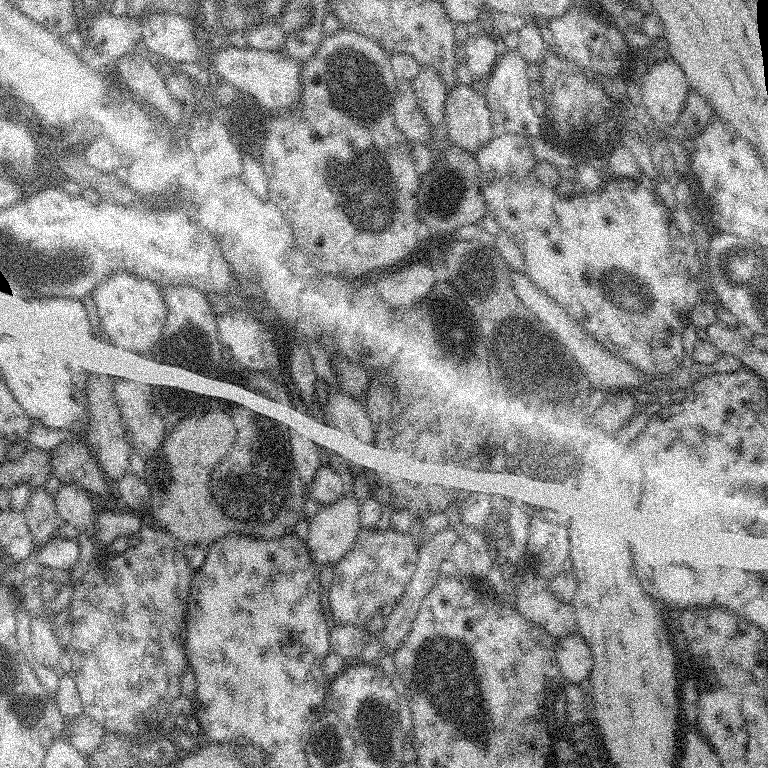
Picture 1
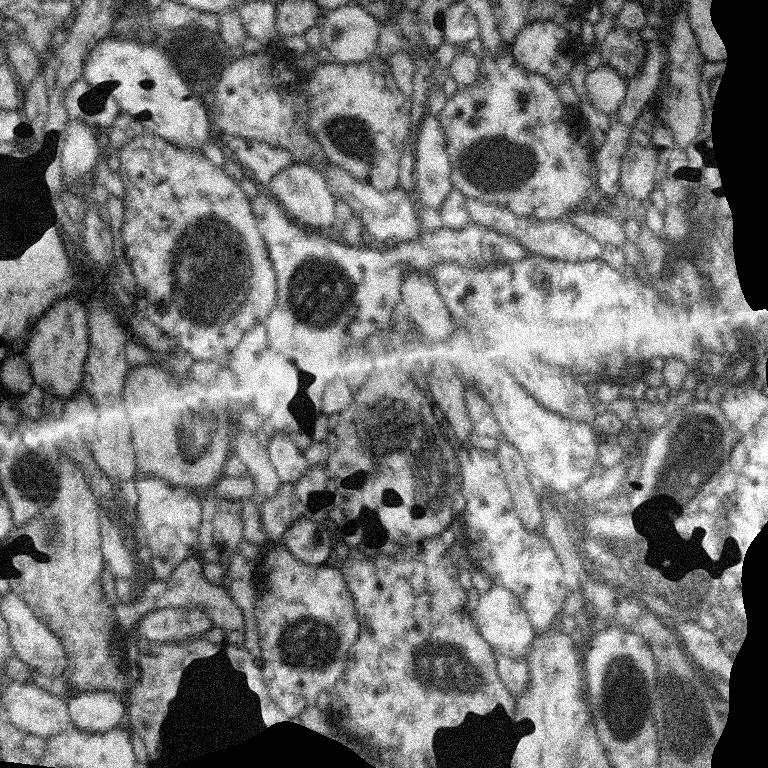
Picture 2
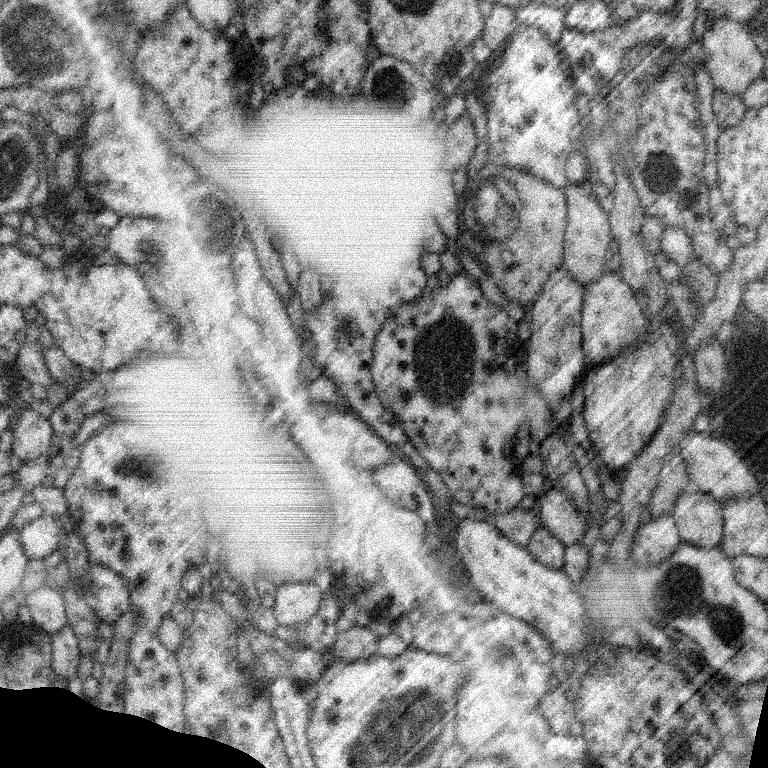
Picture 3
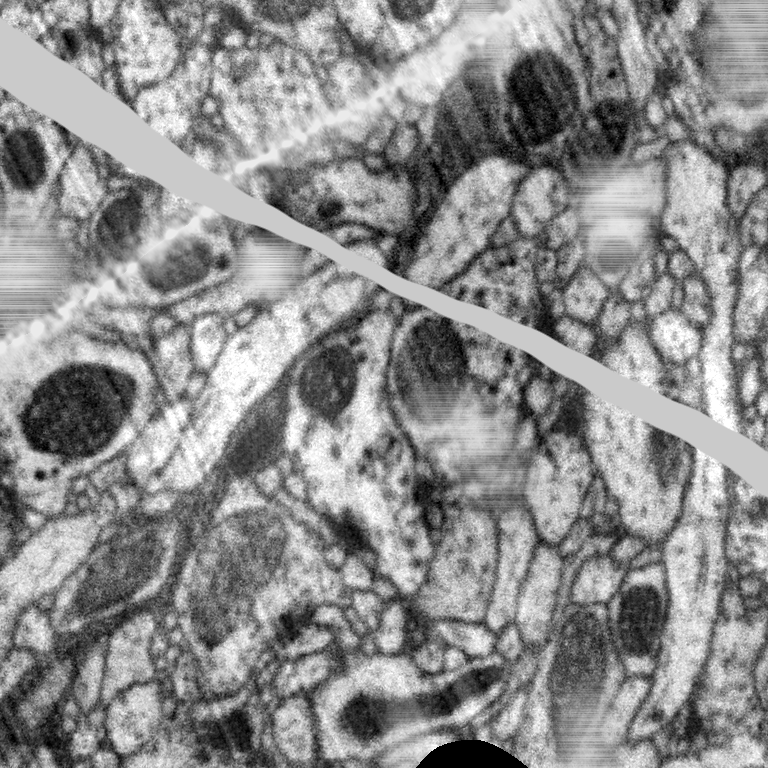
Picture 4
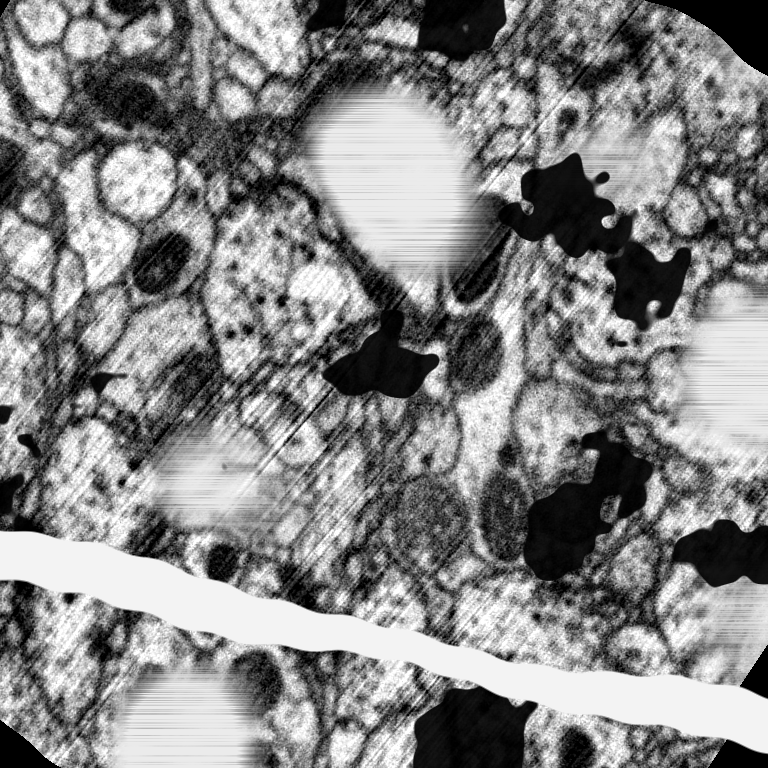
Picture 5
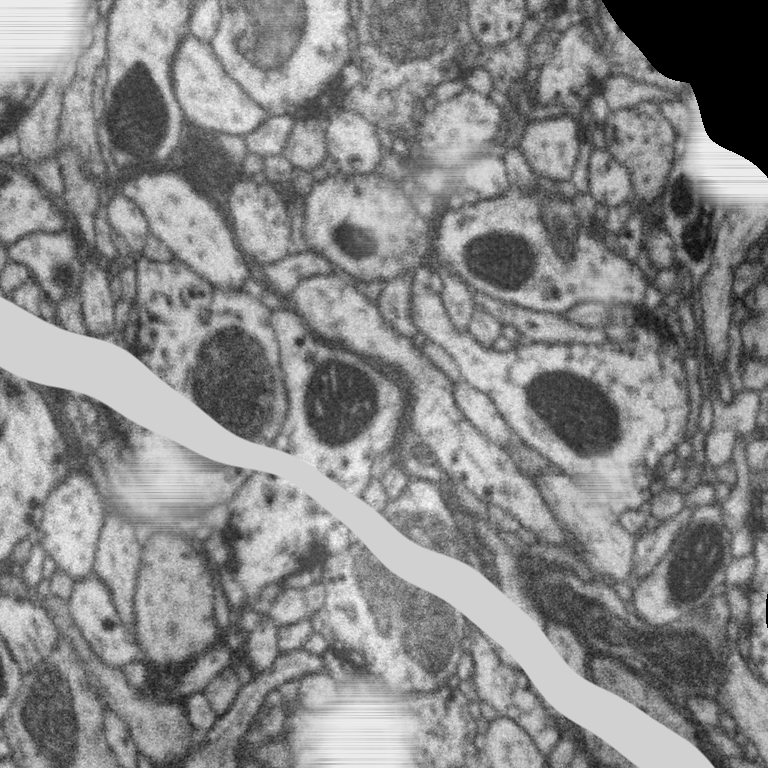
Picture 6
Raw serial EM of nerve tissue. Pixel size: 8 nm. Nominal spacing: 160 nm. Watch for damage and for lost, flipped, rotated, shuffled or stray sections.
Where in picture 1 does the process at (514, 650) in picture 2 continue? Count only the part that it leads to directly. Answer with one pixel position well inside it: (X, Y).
(574, 655)

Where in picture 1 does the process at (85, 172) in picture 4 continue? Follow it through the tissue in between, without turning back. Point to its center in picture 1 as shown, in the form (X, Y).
(665, 89)

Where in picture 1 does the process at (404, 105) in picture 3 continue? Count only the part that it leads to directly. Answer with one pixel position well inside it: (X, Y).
(346, 642)

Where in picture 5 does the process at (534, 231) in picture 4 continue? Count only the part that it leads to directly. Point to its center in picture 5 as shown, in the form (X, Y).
(241, 67)

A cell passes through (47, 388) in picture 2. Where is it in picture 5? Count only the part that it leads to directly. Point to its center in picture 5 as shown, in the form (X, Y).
(106, 242)

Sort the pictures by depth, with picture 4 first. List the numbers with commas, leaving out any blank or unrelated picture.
4, 6, 2, 3, 5, 1

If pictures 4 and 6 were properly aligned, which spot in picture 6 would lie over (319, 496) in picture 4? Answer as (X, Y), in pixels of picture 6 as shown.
(331, 536)

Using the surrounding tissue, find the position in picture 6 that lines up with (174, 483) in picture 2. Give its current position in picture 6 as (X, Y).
(167, 636)

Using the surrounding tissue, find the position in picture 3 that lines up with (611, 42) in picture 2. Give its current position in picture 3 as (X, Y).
(38, 577)

